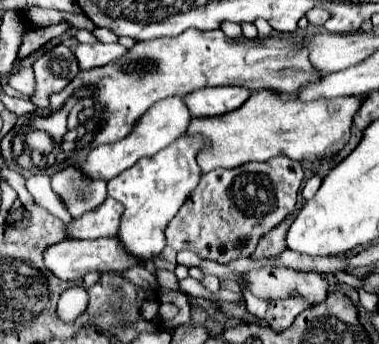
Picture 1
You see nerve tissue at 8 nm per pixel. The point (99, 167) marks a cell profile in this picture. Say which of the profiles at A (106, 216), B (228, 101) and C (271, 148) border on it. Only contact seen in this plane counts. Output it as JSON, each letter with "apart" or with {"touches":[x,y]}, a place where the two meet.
{"A":"apart","B":{"touches":[187,107]},"C":{"touches":[189,125]}}

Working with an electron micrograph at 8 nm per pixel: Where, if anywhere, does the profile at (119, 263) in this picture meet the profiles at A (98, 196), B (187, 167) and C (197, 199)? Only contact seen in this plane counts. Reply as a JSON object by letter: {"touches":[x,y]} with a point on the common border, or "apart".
{"A":"apart","B":{"touches":[128,250]},"C":"apart"}

